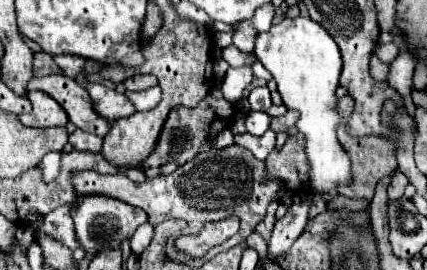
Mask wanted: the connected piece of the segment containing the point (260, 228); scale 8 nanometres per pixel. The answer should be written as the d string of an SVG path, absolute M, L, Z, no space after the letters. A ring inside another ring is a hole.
M272 200L270 206L268 206L268 212L264 216L264 220L256 226L254 232L258 232L266 242L270 242L270 236L272 236L272 228L274 228L274 222L276 222L276 208L278 208L278 202Z

